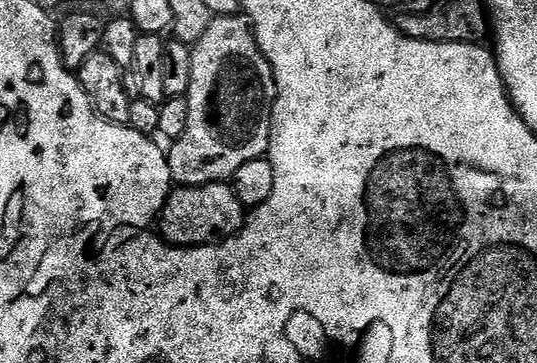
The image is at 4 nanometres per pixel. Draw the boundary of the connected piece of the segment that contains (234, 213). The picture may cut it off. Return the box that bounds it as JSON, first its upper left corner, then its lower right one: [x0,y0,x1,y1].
[157,182,245,247]

